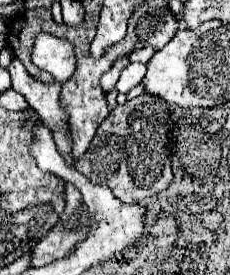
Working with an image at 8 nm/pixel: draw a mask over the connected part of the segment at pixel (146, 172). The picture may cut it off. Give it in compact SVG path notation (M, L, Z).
M150 94L142 98L136 96L124 106L116 106L112 114L100 124L84 158L76 162L76 168L96 184L106 184L112 194L126 204L144 206L158 202L158 192L162 192L162 188L168 184L164 182L164 170L170 166L170 160L166 160L170 128L174 128L172 104L166 104L164 100L158 100Z

